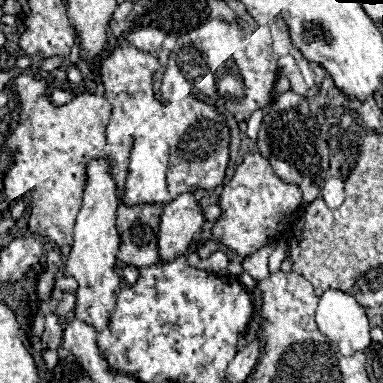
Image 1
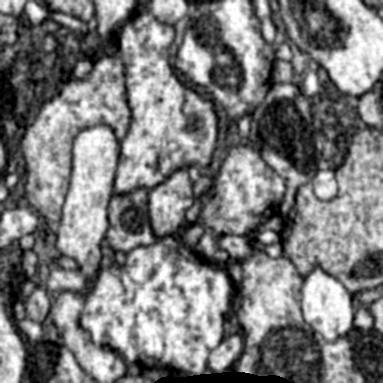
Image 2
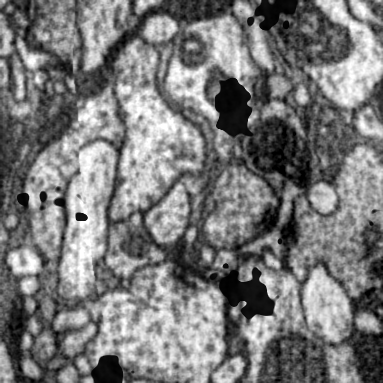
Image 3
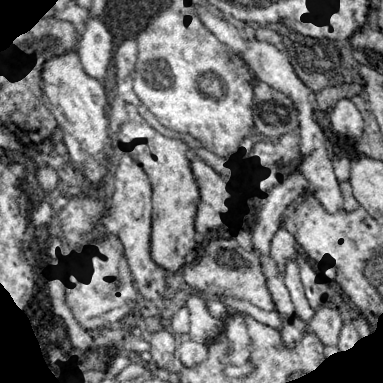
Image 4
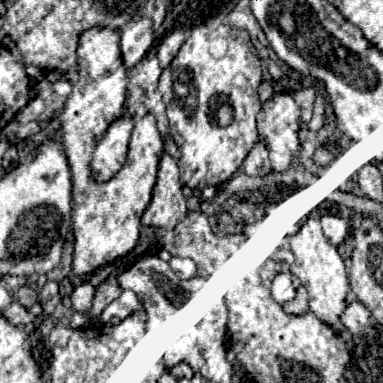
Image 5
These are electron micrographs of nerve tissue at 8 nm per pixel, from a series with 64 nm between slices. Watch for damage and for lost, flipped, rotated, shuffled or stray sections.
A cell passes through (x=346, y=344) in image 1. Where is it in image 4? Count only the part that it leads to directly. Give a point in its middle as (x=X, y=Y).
(x=377, y=188)

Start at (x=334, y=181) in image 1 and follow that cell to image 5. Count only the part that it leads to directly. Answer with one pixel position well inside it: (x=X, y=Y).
(x=335, y=229)

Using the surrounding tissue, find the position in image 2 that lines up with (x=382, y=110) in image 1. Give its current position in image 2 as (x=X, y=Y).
(x=377, y=101)

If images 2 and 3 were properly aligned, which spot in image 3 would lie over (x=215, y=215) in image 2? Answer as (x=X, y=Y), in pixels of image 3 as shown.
(x=213, y=230)

